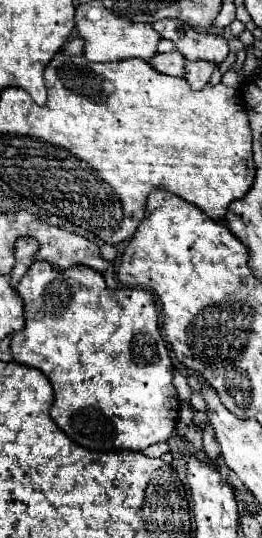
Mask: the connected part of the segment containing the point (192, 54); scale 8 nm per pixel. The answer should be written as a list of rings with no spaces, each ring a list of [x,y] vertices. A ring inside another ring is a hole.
[[[163,19],[153,23],[153,27],[163,39],[171,39],[177,51],[181,51],[189,61],[207,59],[207,61],[221,63],[229,53],[229,45],[223,35],[199,33],[183,21]]]

